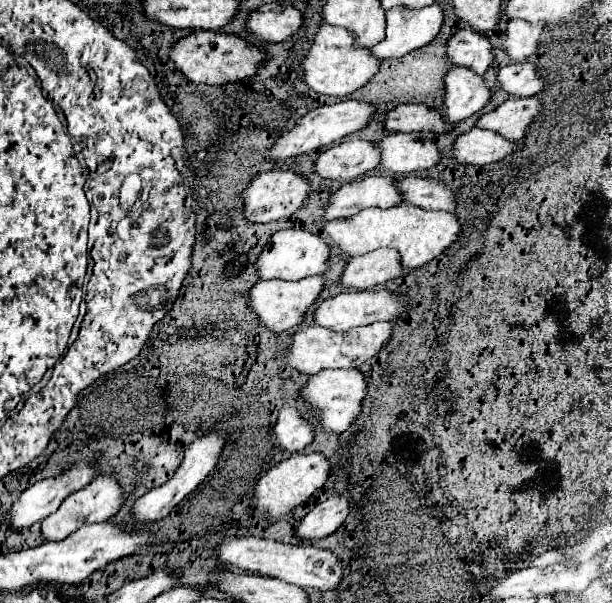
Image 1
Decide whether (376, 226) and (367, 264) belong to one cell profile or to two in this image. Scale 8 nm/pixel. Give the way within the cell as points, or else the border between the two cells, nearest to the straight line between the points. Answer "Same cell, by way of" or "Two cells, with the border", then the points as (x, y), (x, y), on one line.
Two cells, with the border (348, 257), (362, 256), (379, 248), (390, 248), (399, 252), (400, 263), (408, 271)

